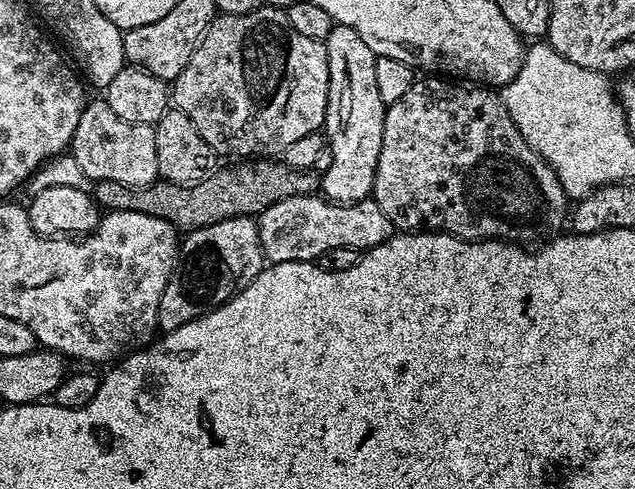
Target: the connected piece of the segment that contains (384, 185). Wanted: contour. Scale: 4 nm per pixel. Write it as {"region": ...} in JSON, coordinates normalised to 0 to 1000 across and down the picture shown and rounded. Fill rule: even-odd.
{"region":[[[676,151],[668,160],[652,162],[647,184],[641,184],[641,192],[635,192],[635,200],[628,200],[628,209],[608,219],[606,247],[603,249],[603,299],[597,307],[597,331],[591,348],[591,372],[587,374],[584,407],[600,423],[603,438],[609,438],[609,446],[616,446],[620,468],[649,468],[652,464],[650,442],[663,442],[665,454],[669,456],[665,460],[679,460],[680,472],[701,474],[707,483],[720,483],[726,491],[828,495],[827,491],[839,491],[844,483],[852,481],[865,487],[882,476],[888,468],[883,466],[888,458],[891,464],[893,436],[899,425],[899,411],[891,401],[874,348],[868,348],[865,333],[830,292],[824,274],[817,274],[805,233],[798,233],[795,215],[789,211],[787,194],[769,178],[740,176],[732,168],[715,168],[712,162],[696,160],[688,151]],[[682,442],[690,442],[690,450],[683,458],[676,458],[680,454]]]}

